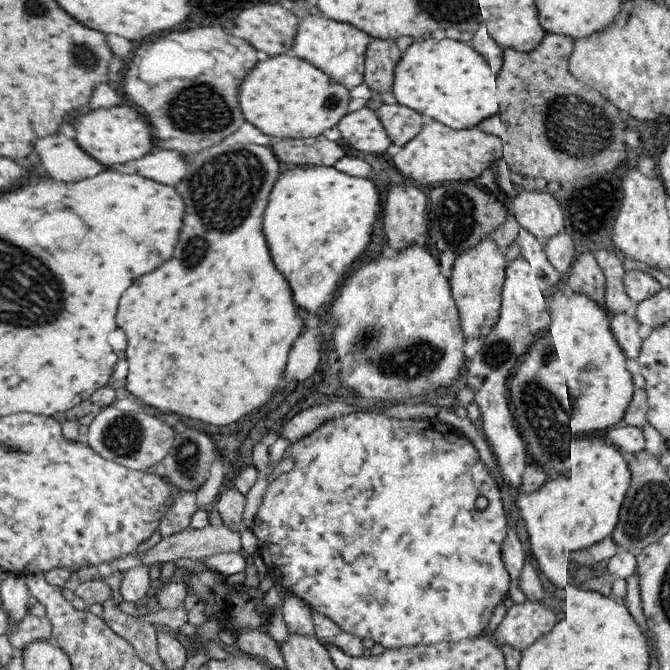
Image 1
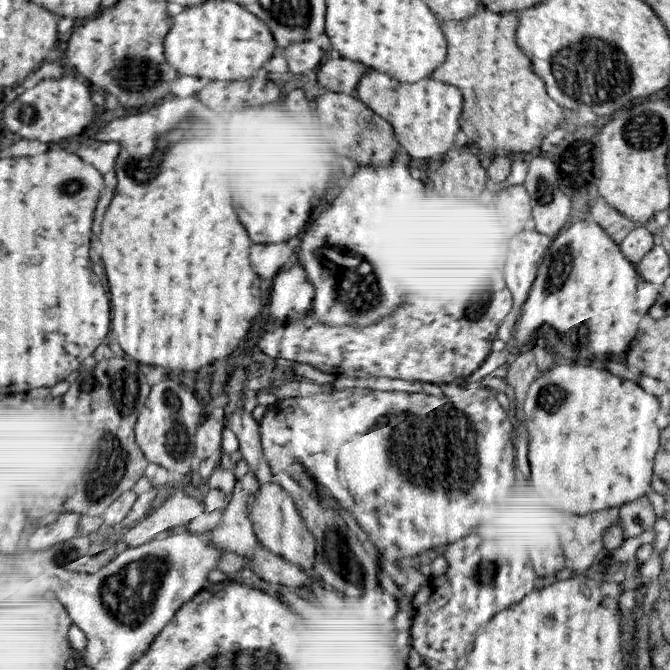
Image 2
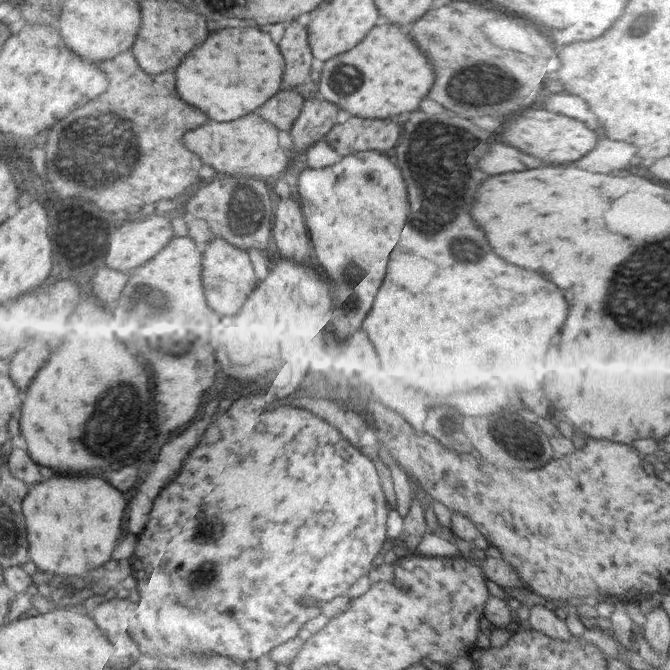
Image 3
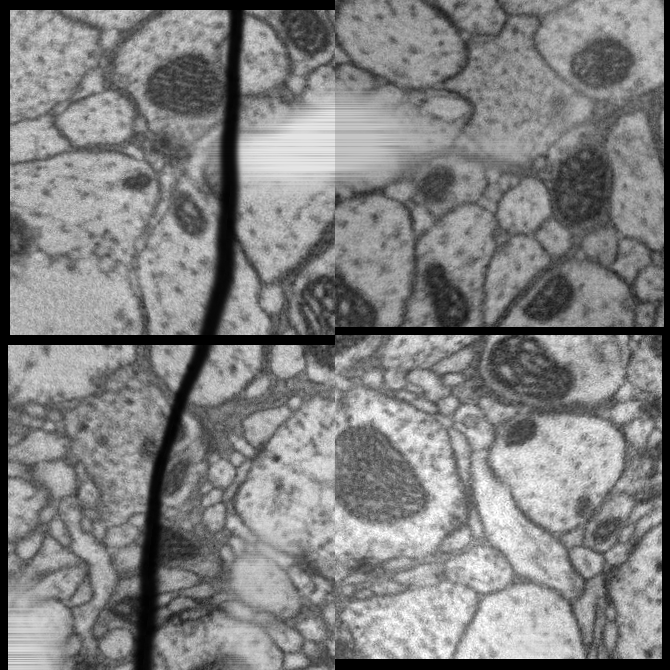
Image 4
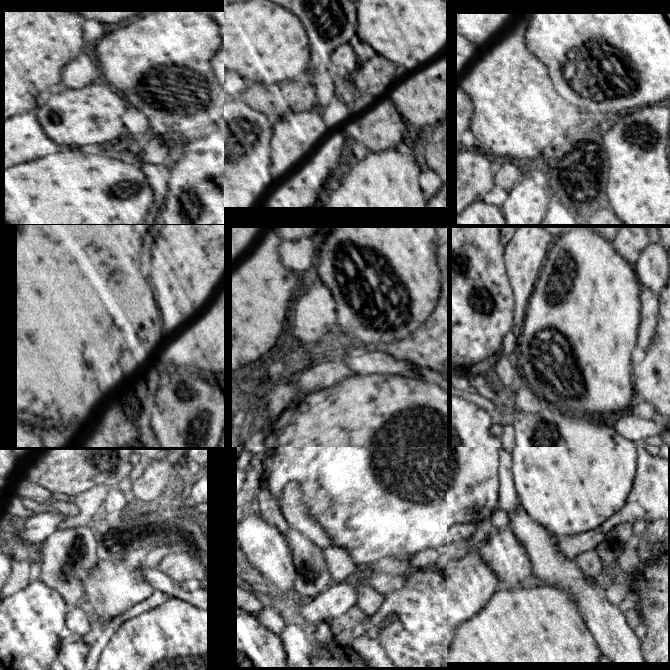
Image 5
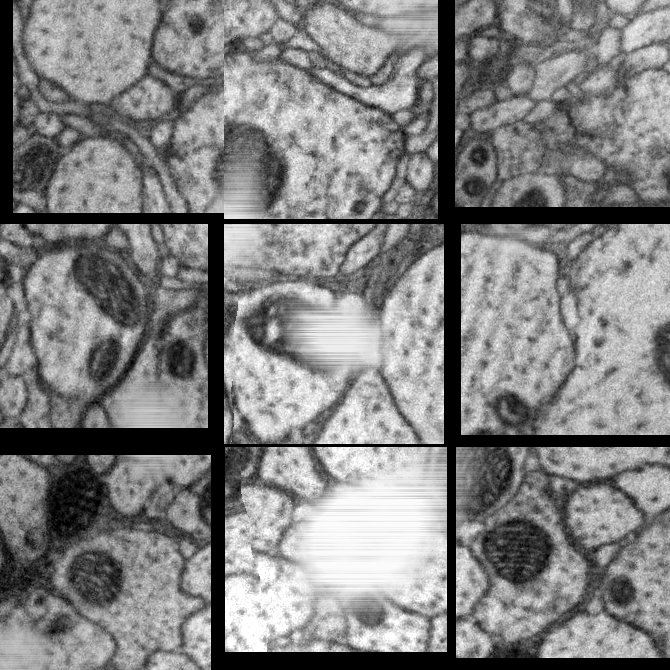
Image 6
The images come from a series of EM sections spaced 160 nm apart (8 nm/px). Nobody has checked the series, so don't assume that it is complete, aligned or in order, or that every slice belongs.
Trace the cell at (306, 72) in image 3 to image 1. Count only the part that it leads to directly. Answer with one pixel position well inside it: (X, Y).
(381, 58)

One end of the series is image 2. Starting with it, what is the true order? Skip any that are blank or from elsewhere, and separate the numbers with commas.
2, 5, 4, 6, 1, 3

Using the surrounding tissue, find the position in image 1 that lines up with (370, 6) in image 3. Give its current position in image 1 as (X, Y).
(310, 42)

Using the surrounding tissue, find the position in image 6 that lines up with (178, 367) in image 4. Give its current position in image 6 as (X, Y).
(535, 275)

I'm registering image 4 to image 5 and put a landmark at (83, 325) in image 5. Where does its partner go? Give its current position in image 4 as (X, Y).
(54, 302)

